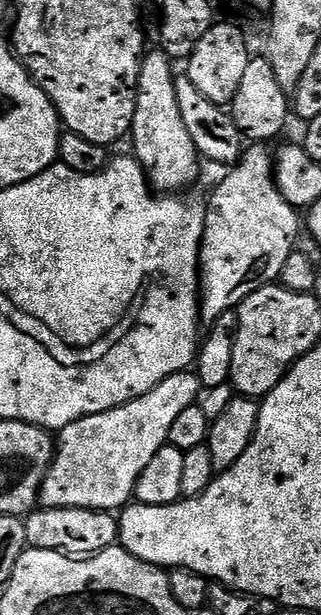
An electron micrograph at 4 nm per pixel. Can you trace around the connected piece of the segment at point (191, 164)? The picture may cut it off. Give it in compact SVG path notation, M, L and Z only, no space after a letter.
M163 52L145 53L140 60L140 71L136 80L136 107L132 117L130 143L136 151L134 157L156 192L184 192L200 174L202 159L182 124L182 112L178 112L176 95L177 75L172 74L169 55Z

